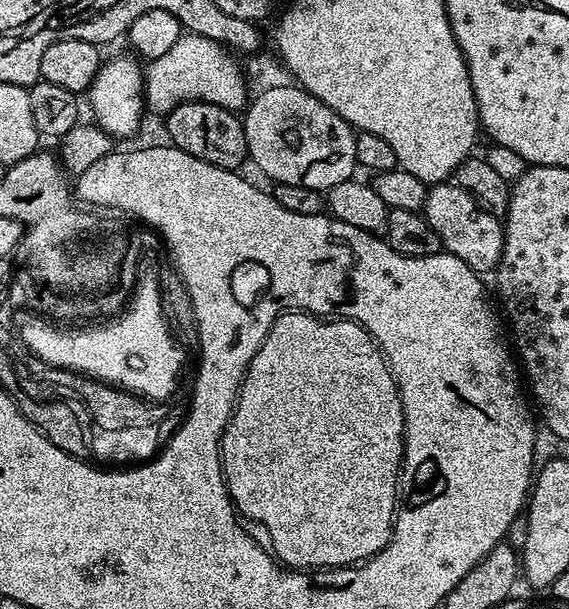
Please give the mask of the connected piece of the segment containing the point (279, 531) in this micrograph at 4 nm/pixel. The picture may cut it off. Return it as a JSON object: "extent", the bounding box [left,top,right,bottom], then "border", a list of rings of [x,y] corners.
{"extent":[220,312,404,572],"border":[[[284,312],[268,329],[266,340],[258,348],[254,360],[250,360],[236,406],[224,436],[220,439],[220,461],[224,463],[224,482],[228,485],[228,495],[232,498],[237,515],[241,519],[261,522],[268,538],[272,541],[271,553],[277,562],[285,567],[305,572],[315,572],[321,568],[354,566],[373,558],[392,538],[400,471],[404,460],[404,404],[402,395],[396,388],[393,371],[389,370],[385,355],[381,354],[377,341],[359,322],[351,320],[325,320],[307,312]]]}

